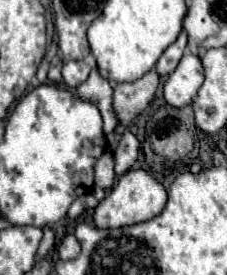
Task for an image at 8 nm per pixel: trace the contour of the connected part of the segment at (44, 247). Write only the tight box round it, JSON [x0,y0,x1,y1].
[37,227,55,258]

